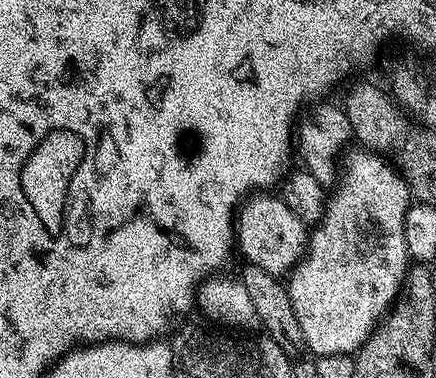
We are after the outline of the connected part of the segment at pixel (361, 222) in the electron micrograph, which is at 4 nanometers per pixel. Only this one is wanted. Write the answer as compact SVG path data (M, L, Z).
M355 148L348 158L346 155L341 177L334 187L336 190L330 191L327 211L310 231L303 261L289 275L286 283L289 300L293 304L297 324L301 324L304 347L312 350L312 355L354 355L387 317L407 281L413 259L405 242L405 216L408 206L412 205L413 195L406 177L387 161L384 155L364 148Z

